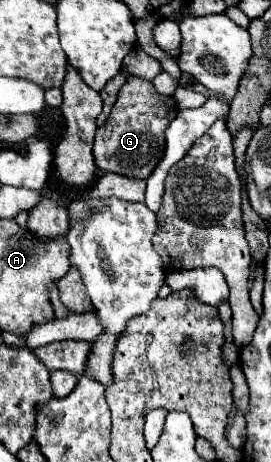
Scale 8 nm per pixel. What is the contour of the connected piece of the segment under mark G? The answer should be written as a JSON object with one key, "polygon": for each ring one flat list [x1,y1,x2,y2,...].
{"polygon":[[130,77,118,93,118,101,112,107,108,121,96,129,94,139,94,161,100,171,118,173,132,179,148,179,152,169,164,157,164,131,174,121,178,113,174,97,156,93,150,81,140,77]]}

